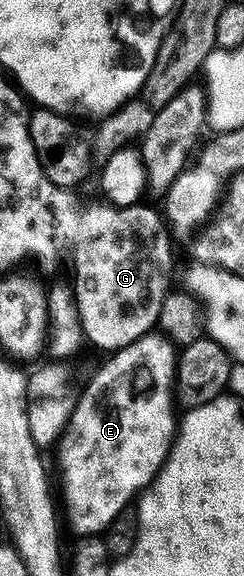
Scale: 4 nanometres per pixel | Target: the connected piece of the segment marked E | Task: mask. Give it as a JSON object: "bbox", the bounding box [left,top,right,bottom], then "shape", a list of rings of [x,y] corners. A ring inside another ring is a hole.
{"bbox":[58,331,178,535],"shape":[[[151,331],[144,334],[140,339],[133,341],[128,347],[111,352],[110,357],[94,374],[90,377],[90,382],[86,385],[86,390],[78,399],[78,403],[74,403],[72,412],[68,418],[68,424],[60,437],[60,446],[62,450],[58,453],[58,461],[62,464],[62,497],[66,500],[66,513],[64,509],[64,517],[70,520],[70,525],[76,532],[82,533],[78,535],[102,535],[109,530],[110,524],[117,519],[122,513],[127,512],[126,505],[135,500],[145,490],[146,486],[154,480],[155,473],[162,469],[162,463],[166,460],[166,456],[170,454],[172,438],[176,433],[176,421],[170,414],[170,401],[172,405],[172,382],[175,380],[178,372],[178,353],[175,352],[174,342],[163,337],[161,332]]]}

